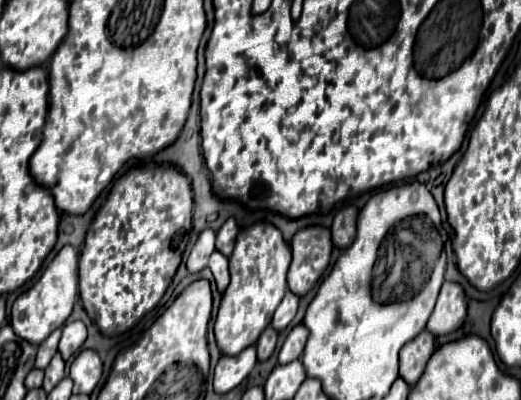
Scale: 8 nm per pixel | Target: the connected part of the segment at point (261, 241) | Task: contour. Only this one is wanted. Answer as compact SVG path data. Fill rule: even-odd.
M258 222L258 224L254 224L254 226L248 226L248 228L240 230L240 234L238 234L238 238L236 238L234 252L232 252L232 256L230 256L230 276L232 276L232 280L230 280L226 292L222 294L220 310L218 310L216 324L214 324L216 342L218 342L218 348L222 350L222 354L236 356L236 354L240 354L246 346L256 344L258 336L260 336L262 330L270 324L276 306L280 304L280 300L282 300L284 294L286 294L286 288L288 288L288 286L286 286L286 272L288 272L290 260L292 260L290 246L284 242L282 232L280 232L274 224L270 224L270 222Z

